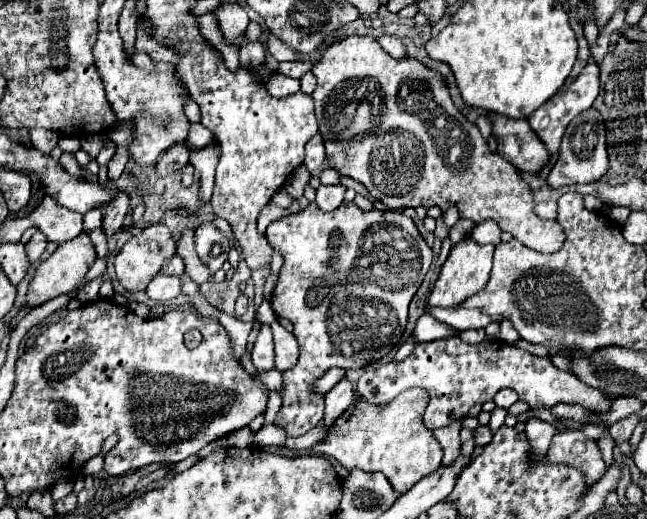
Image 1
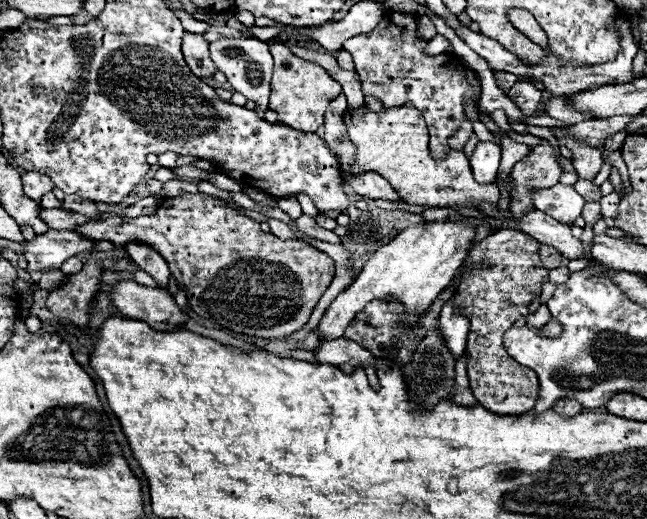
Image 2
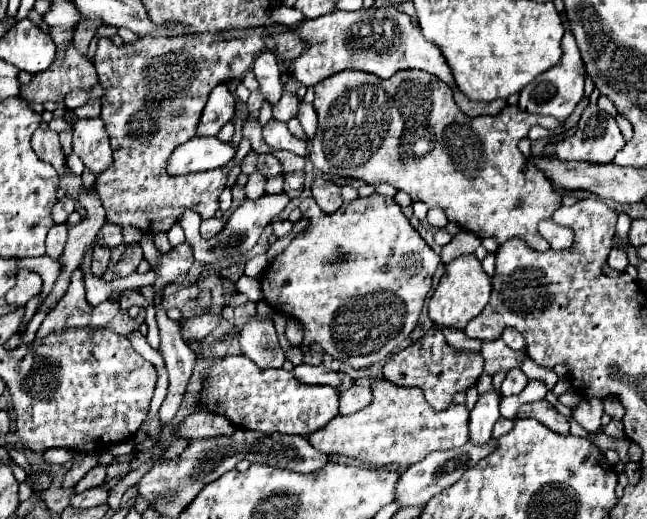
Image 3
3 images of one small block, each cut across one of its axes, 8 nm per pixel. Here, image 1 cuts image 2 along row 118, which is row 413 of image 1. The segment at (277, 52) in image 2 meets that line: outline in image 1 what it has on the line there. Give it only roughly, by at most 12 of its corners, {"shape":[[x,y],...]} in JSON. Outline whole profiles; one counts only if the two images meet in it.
{"shape":[[316,202],[272,222],[294,324],[274,424],[400,342],[432,250],[406,214]]}

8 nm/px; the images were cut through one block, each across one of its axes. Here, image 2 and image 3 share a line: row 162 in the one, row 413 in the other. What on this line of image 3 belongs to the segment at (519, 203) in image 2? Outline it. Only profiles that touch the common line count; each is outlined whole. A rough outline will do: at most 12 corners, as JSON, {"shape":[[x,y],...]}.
{"shape":[[548,400],[520,406],[516,418],[536,418],[566,434],[568,418]]}

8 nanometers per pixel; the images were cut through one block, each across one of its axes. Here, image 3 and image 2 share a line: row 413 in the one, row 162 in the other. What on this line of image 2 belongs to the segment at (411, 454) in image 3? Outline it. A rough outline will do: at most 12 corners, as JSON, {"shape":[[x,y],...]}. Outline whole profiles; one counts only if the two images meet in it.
{"shape":[[412,104],[348,108],[354,172],[378,172],[404,202],[498,204],[468,158],[428,154]]}

